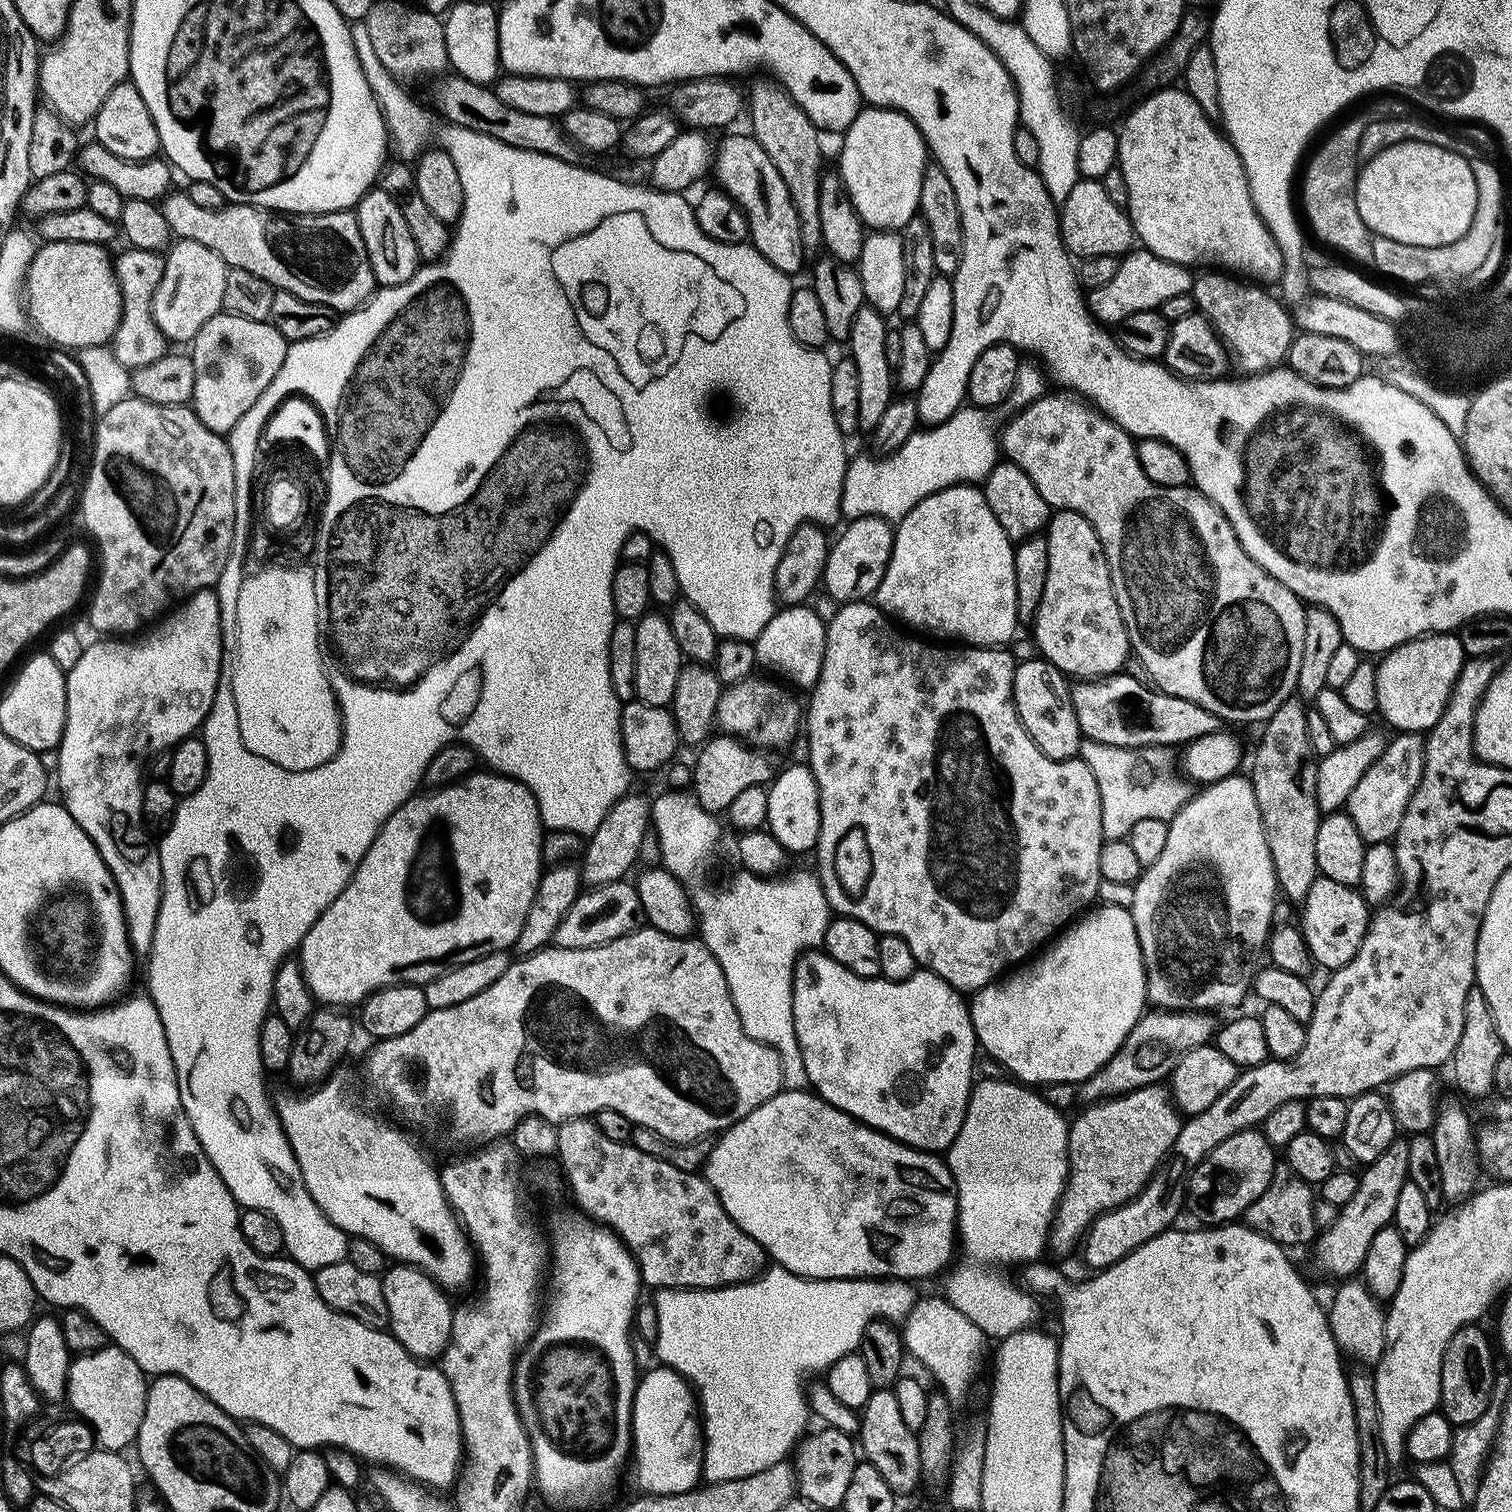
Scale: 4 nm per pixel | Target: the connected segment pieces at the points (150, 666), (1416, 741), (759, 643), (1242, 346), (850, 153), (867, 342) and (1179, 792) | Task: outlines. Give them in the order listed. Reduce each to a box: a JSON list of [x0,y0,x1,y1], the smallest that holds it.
[[54,590,226,954],[1346,732,1425,845],[754,606,826,690],[1190,270,1294,374],[838,107,930,230],[847,306,894,434],[1079,740,1190,840]]

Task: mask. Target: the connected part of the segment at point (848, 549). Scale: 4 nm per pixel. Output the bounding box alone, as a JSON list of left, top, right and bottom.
[822,516,894,602]

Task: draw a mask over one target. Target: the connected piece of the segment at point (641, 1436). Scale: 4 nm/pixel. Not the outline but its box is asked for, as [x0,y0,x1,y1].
[630,1366,704,1495]

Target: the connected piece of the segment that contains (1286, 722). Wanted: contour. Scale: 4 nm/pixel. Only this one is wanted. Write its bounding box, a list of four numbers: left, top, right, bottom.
[1250,695,1322,902]

